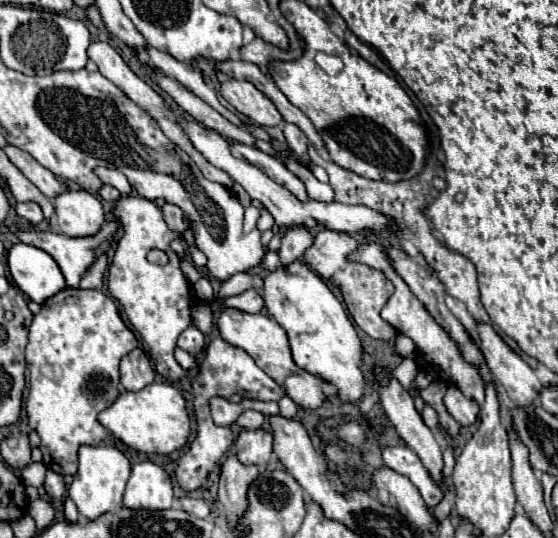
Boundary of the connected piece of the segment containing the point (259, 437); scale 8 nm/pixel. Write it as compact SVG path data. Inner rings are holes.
M242 430L236 440L236 456L242 464L268 464L272 458L272 434L258 430Z

